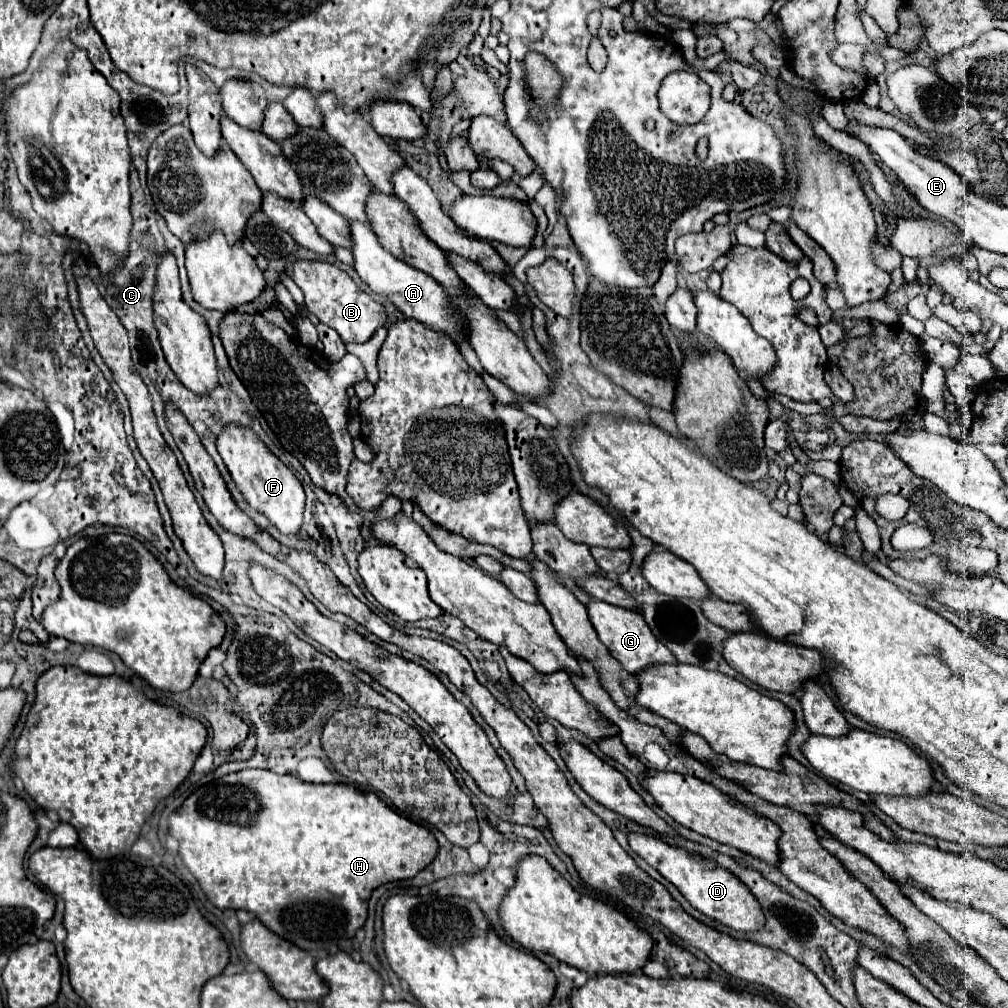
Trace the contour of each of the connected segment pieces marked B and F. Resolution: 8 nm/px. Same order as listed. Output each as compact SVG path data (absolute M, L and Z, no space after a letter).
M294 260L288 262L286 274L296 282L296 286L304 292L306 308L326 326L334 328L344 344L350 342L366 342L380 326L386 324L386 310L380 302L372 302L372 298L360 290L354 280L334 264L324 264L320 260Z
M228 426L218 438L218 452L236 482L236 488L246 498L246 502L270 518L270 522L278 528L280 534L298 534L302 526L302 512L304 512L304 488L298 478L264 446L264 442L250 430L242 426Z

